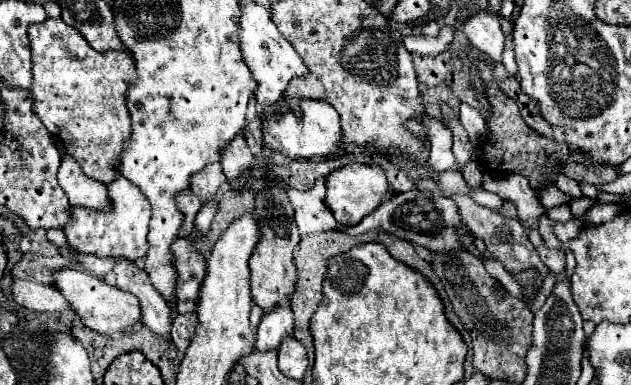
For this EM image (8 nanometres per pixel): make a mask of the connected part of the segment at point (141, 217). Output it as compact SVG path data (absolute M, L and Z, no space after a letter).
M116 178L106 184L108 196L112 200L112 212L92 212L92 208L74 208L68 228L64 228L66 240L72 250L82 254L106 256L124 256L128 260L140 260L148 252L148 200L134 184L126 178Z

